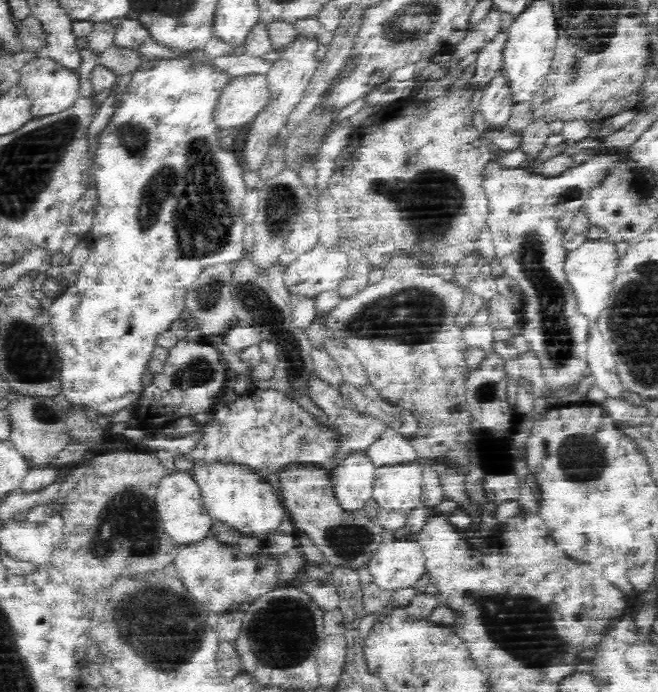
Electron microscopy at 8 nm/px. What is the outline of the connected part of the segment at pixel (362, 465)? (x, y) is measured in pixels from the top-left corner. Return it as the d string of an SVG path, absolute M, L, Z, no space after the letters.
M363 451L352 454L340 466L330 468L333 476L333 493L338 505L346 512L363 510L372 499L374 484L373 464Z

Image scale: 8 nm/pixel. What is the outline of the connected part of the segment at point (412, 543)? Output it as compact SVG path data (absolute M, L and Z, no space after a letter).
M396 535L392 541L386 541L366 564L371 583L381 590L397 592L398 589L415 587L425 574L425 555L415 537Z

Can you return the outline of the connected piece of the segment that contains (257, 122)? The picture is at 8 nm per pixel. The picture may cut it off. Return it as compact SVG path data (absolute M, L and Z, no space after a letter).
M297 35L292 43L282 46L282 50L278 50L278 60L270 63L270 70L267 76L267 88L271 93L270 99L266 107L254 118L246 138L246 148L244 148L244 156L242 159L246 166L247 172L250 174L258 174L260 164L266 156L269 138L278 132L283 132L283 122L288 115L294 110L294 106L300 102L306 85L310 78L314 75L316 68L319 66L319 56L323 46L321 38L307 38L306 36Z

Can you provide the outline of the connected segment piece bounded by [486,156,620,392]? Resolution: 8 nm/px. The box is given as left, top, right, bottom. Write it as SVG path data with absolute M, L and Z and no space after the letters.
M598 156L587 160L578 160L563 174L553 178L543 178L527 168L506 167L500 161L491 160L487 167L486 193L488 193L489 213L486 222L495 246L495 257L503 268L503 274L516 278L521 288L522 302L519 307L518 330L524 338L532 344L532 350L540 358L541 370L545 379L545 388L565 391L577 385L587 375L587 350L590 337L590 323L576 310L576 301L567 278L565 277L564 261L567 253L562 246L563 233L557 227L557 220L561 214L576 212L580 203L587 197L587 190L591 184L602 180L604 172L620 161L613 156Z

